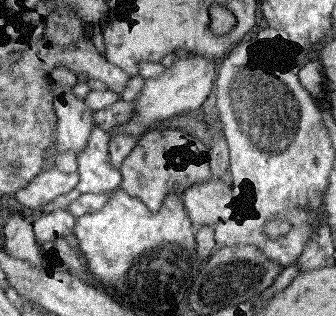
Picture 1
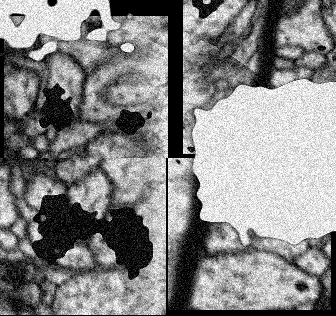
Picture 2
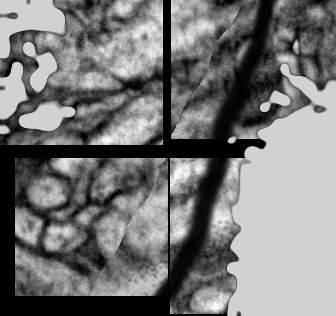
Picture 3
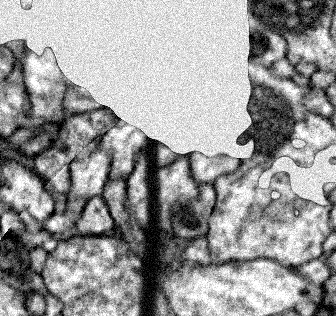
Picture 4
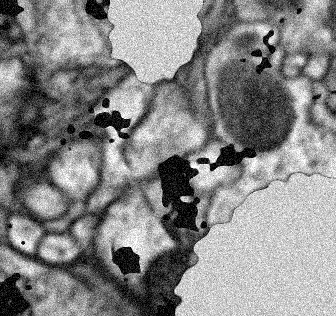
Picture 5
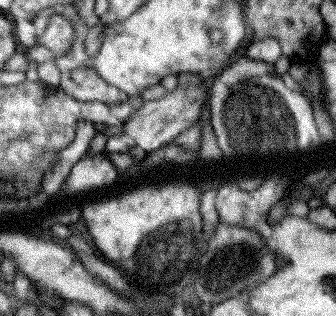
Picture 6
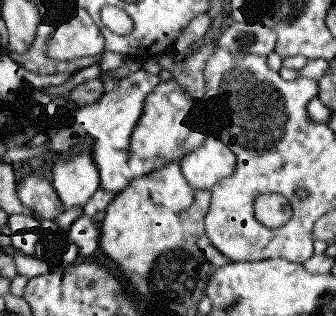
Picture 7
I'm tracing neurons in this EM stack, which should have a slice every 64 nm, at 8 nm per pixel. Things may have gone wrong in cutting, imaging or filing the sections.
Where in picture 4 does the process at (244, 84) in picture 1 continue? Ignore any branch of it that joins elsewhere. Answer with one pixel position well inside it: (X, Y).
(274, 207)

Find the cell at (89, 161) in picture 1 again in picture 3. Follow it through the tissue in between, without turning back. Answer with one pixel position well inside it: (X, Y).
(106, 183)

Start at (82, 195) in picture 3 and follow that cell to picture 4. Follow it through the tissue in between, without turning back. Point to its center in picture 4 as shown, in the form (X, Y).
(74, 208)

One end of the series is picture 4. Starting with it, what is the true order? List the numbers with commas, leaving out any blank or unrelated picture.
4, 2, 7, 5, 3, 6, 1

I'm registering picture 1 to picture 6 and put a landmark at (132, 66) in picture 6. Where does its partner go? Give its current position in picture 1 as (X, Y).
(136, 47)

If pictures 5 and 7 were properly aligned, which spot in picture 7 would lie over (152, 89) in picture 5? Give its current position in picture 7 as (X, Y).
(150, 90)

